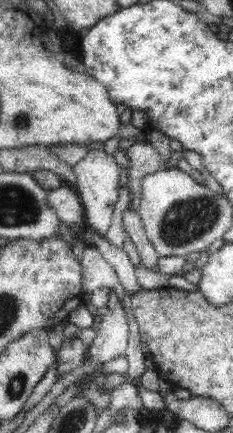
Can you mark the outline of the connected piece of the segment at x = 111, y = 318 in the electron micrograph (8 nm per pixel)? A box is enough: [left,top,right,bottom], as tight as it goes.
[87,289,130,366]

